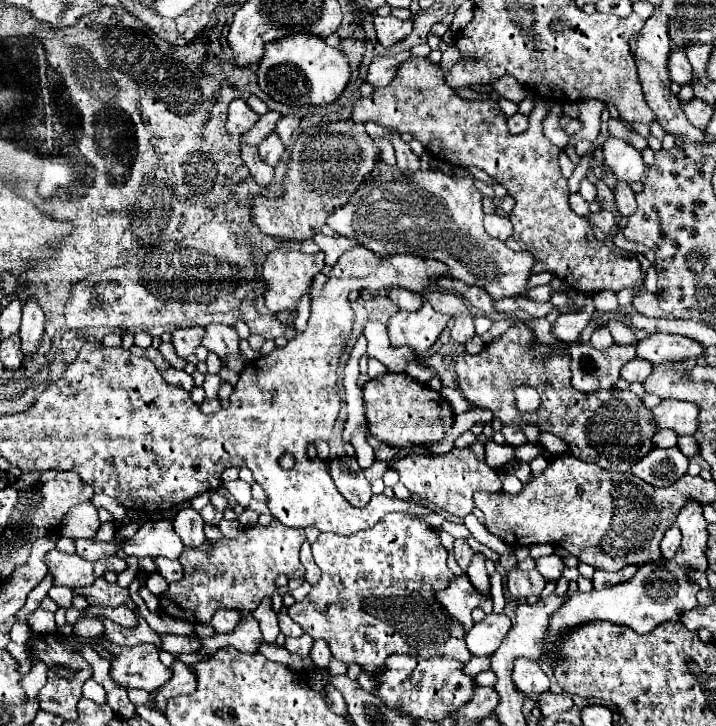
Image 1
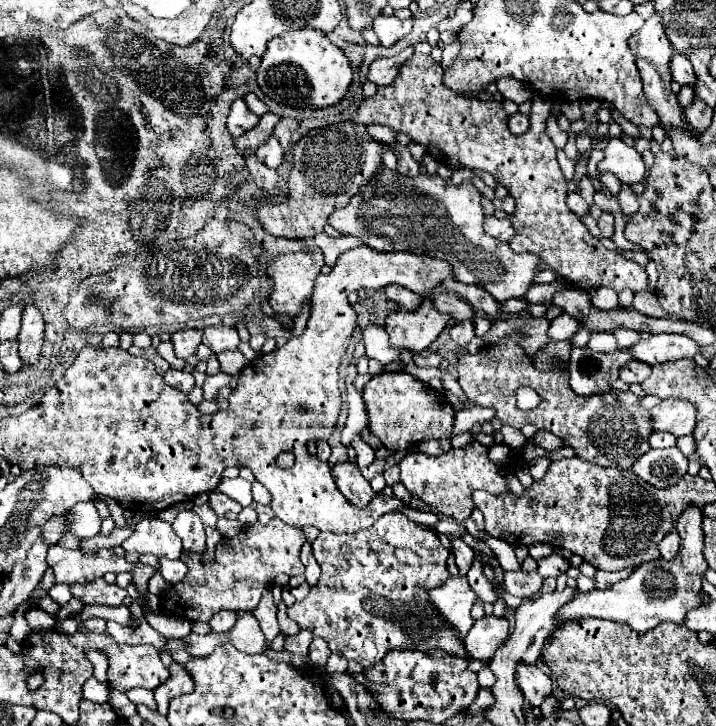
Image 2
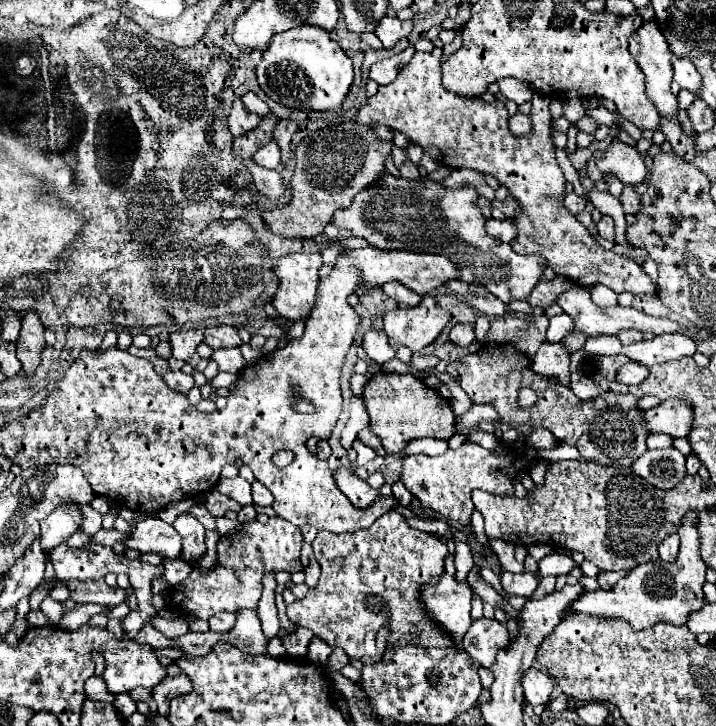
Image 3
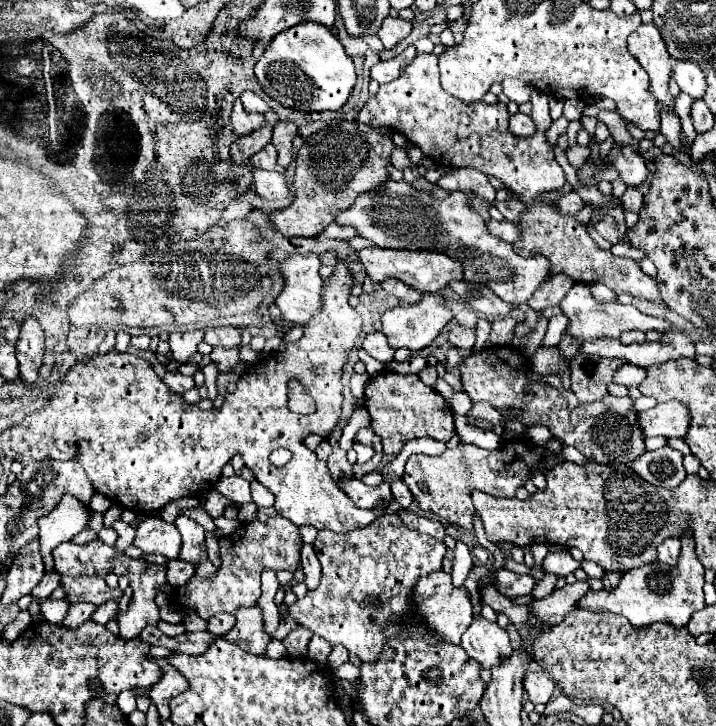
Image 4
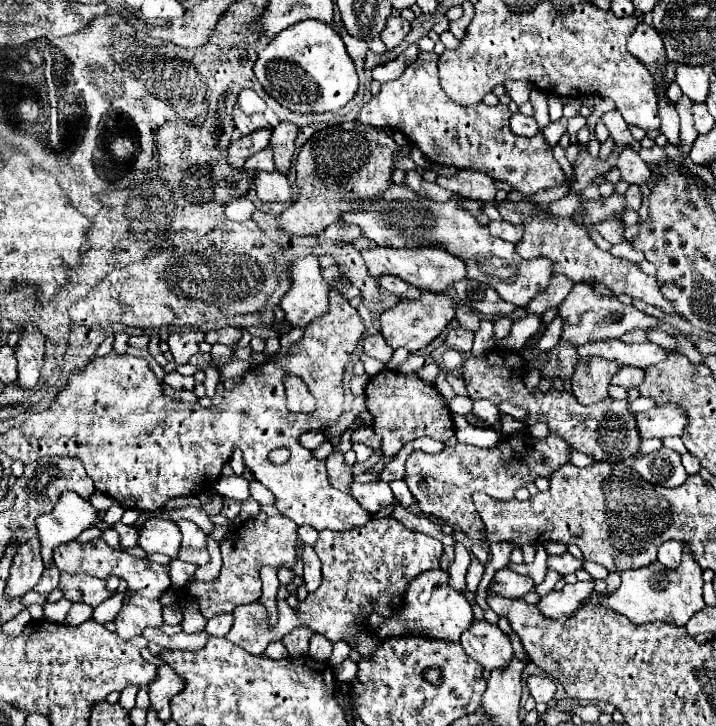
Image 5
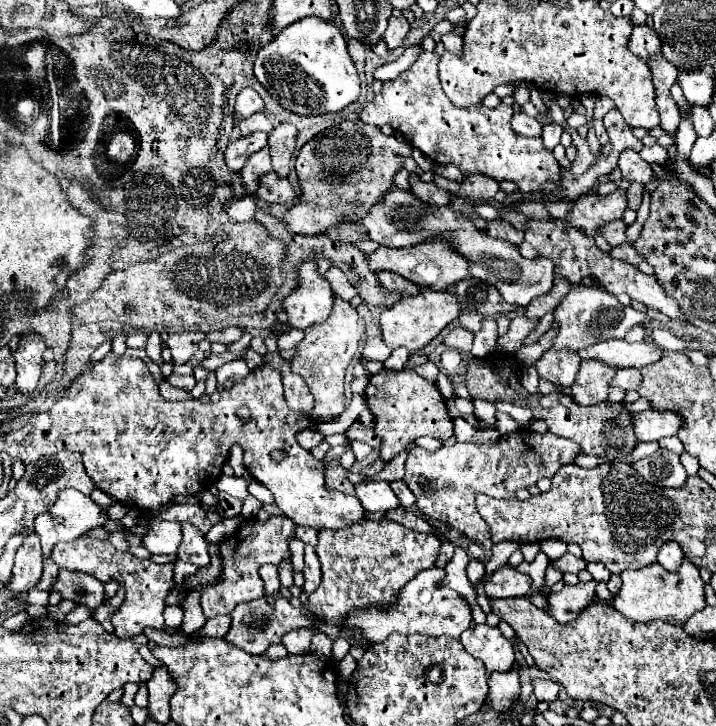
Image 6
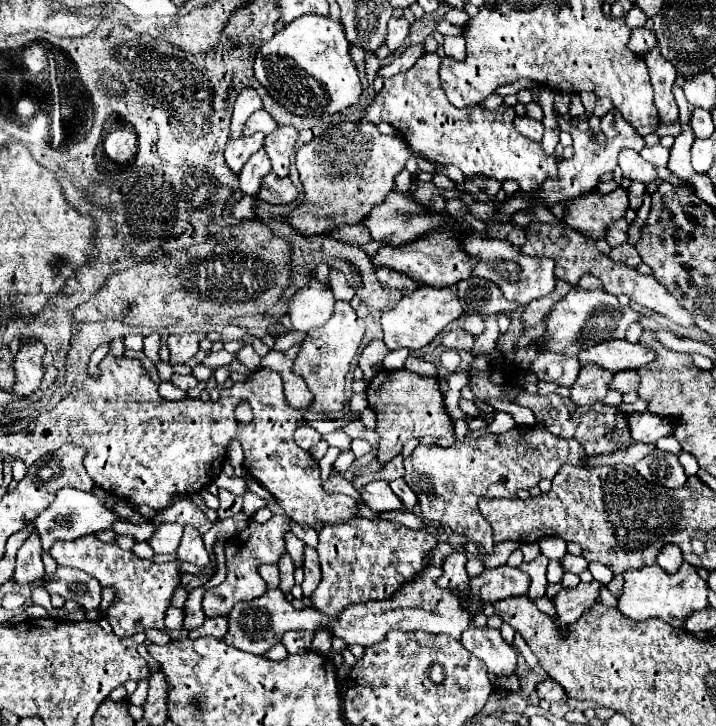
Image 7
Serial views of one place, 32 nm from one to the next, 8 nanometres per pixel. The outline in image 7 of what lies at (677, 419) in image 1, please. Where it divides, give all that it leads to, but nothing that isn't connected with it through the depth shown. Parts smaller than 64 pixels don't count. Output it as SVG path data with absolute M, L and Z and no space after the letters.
M634 412L628 414L628 428L632 432L634 442L644 442L644 444L654 444L662 436L672 434L672 420L660 418L652 412Z

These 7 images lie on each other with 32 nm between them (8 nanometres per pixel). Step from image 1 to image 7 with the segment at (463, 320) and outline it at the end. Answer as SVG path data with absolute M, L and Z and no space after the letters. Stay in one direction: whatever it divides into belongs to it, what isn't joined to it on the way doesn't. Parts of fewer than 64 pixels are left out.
M454 328L448 334L444 334L444 338L442 338L442 346L450 348L450 350L466 350L466 352L470 352L472 344L474 344L474 338L468 332L464 332L462 328Z

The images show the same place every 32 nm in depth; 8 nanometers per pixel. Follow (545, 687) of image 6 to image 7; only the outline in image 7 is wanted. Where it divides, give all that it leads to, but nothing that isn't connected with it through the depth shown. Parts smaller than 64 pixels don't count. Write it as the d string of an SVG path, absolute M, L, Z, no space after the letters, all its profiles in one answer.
M544 680L536 686L536 692L540 698L546 698L550 702L568 702L568 694L564 692L564 688L560 684L556 684L556 680Z

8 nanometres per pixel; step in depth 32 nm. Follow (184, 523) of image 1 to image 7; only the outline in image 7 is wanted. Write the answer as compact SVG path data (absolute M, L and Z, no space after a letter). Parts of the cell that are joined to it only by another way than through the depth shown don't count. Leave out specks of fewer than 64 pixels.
M186 526L186 528L184 528L184 536L182 536L182 542L180 542L176 554L178 554L178 560L196 564L196 566L200 566L200 568L204 568L204 566L210 562L208 552L206 552L204 542L202 542L202 536L200 536L200 532L198 532L196 528L192 528L192 526Z

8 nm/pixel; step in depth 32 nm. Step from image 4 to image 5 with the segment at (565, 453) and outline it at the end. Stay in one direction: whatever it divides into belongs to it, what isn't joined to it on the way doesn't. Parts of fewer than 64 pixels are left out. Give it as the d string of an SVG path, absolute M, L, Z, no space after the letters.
M572 448L570 451L570 462L578 467L587 467L593 465L596 460Z

